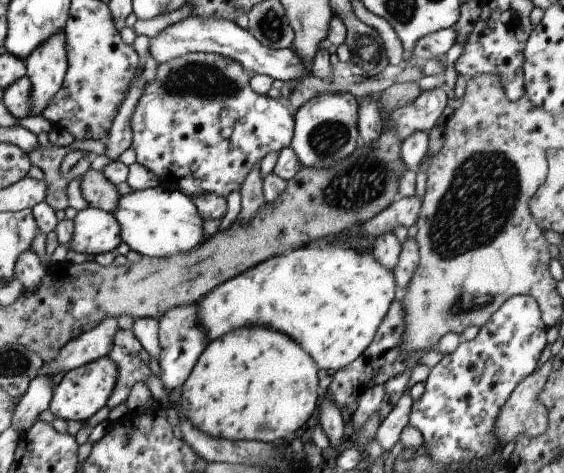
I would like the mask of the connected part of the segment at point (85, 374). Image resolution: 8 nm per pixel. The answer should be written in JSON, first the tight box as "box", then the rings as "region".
{"box":[48,355,118,422],"region":[[[106,355],[65,372],[59,384],[53,388],[51,399],[48,403],[49,411],[55,418],[62,420],[75,420],[84,422],[99,411],[111,392],[116,382],[116,370],[118,367]]]}

